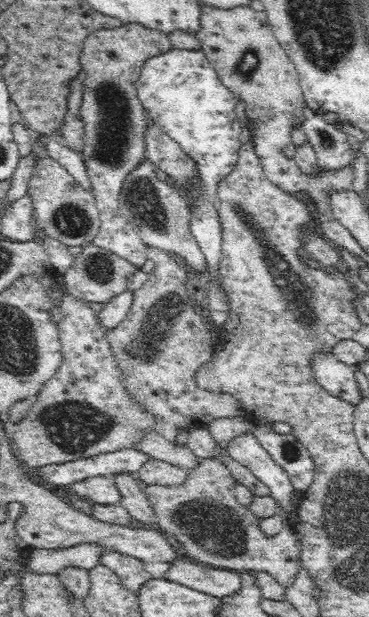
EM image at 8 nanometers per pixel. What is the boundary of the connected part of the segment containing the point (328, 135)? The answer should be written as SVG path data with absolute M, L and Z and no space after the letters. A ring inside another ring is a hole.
M307 112L303 126L308 142L317 151L319 166L326 170L339 170L349 165L353 151L347 135L340 132L337 126L327 124L322 115L314 112Z

